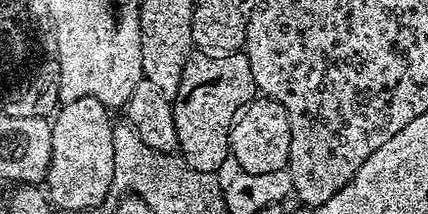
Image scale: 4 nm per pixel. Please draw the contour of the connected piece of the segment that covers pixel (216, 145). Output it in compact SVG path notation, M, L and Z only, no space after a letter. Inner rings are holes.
M193 53L189 55L182 69L182 81L178 85L176 98L172 100L174 113L174 129L178 129L178 155L183 163L192 170L202 173L219 172L219 167L229 162L228 134L232 128L234 117L252 99L257 98L254 73L250 73L250 61L247 54L229 53Z

